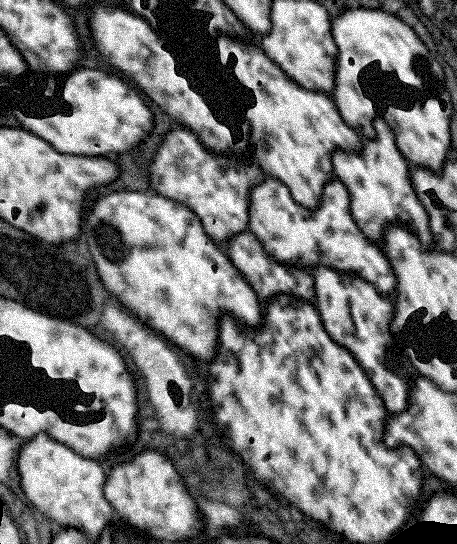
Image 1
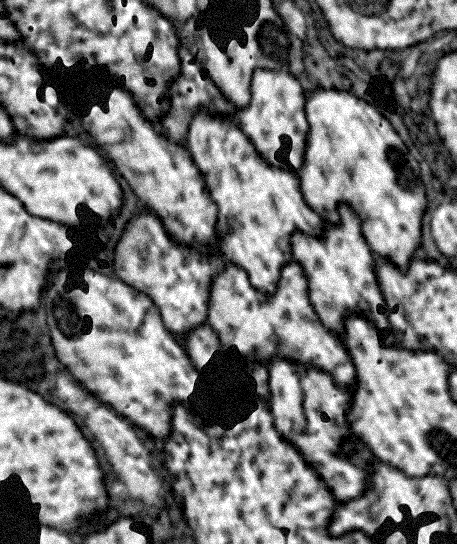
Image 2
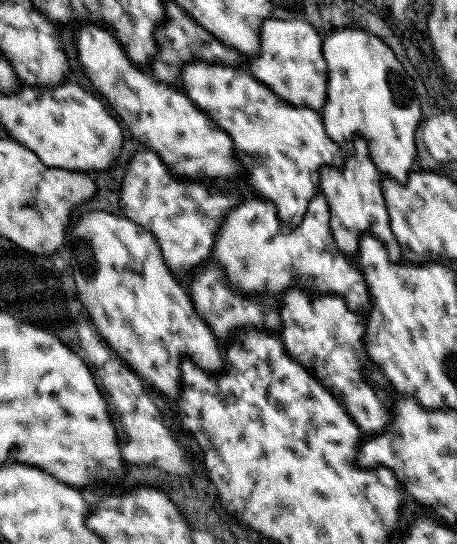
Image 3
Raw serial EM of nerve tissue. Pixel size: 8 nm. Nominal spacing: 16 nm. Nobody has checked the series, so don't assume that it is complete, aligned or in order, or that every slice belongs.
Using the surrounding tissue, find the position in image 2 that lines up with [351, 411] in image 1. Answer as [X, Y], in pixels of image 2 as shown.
[289, 503]

